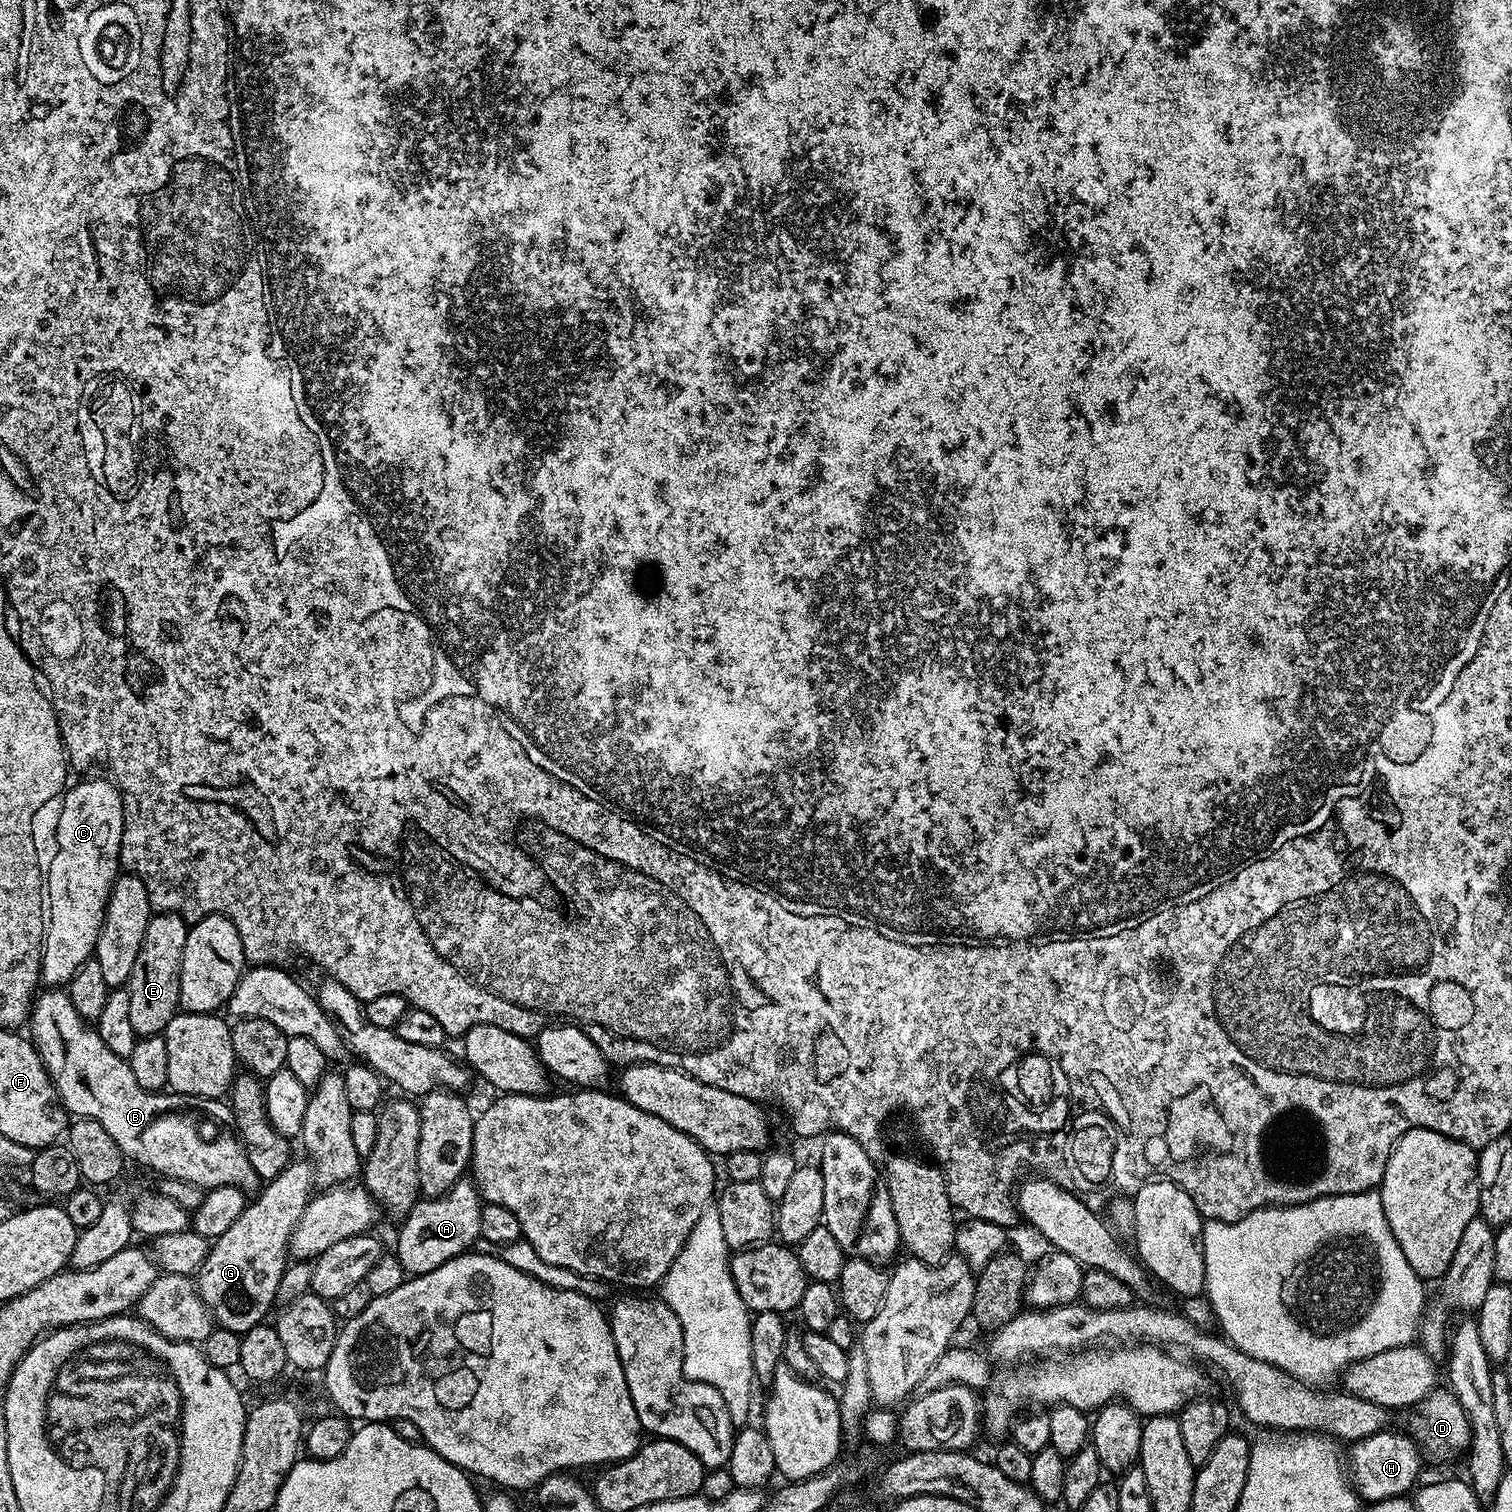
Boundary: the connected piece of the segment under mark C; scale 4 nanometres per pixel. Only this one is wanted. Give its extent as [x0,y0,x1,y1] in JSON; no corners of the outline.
[41,779,124,988]

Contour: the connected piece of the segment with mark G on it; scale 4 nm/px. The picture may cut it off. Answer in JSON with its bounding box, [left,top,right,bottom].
[194,1158,313,1334]

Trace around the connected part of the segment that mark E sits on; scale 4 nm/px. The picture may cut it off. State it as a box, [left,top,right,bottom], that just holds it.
[126,912,189,1038]

